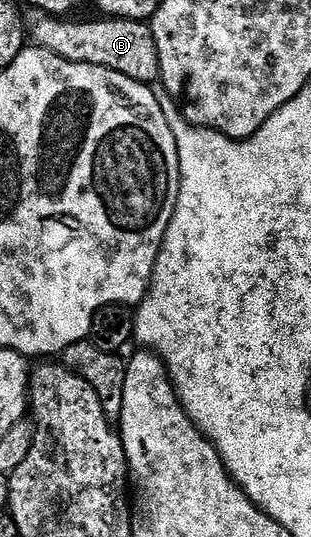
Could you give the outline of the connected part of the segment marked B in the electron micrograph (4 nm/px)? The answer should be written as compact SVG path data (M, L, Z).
M39 17L31 27L31 35L29 31L29 39L34 46L51 51L57 57L65 57L65 61L113 69L117 73L125 73L130 79L136 79L138 83L154 84L154 79L156 82L160 78L159 54L150 22L142 19L98 18L74 23L71 17Z

